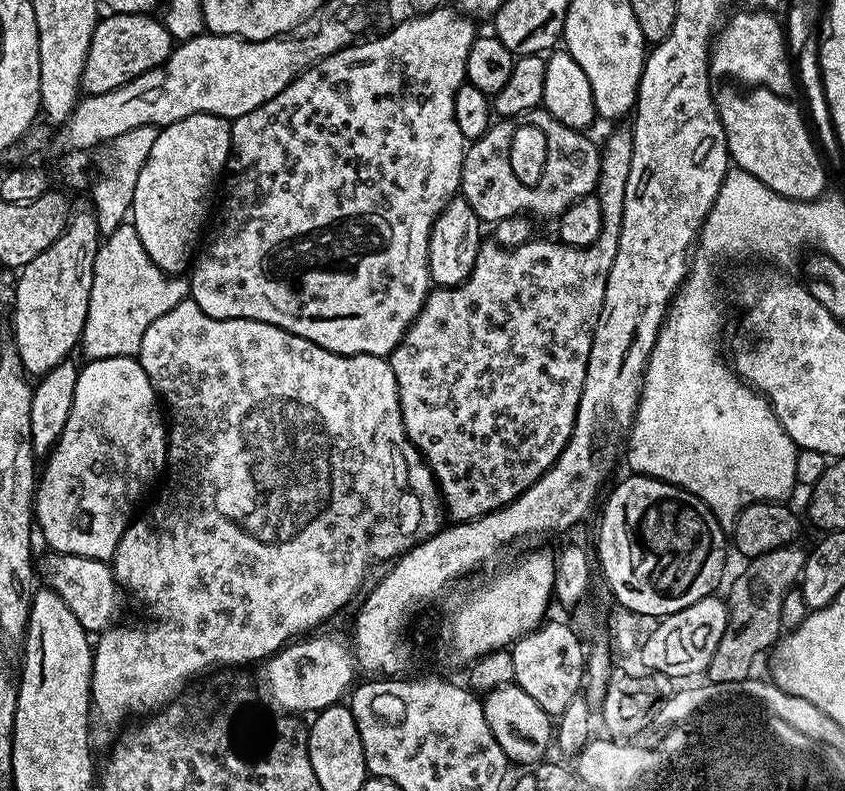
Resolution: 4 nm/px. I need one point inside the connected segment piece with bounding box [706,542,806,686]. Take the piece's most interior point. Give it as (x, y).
(754, 600)

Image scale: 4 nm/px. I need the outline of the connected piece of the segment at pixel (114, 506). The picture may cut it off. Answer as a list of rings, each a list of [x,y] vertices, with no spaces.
[[[137,357],[88,360],[85,365],[78,371],[70,418],[66,418],[66,430],[62,430],[55,448],[48,453],[38,472],[34,524],[39,535],[40,532],[44,535],[51,551],[108,562],[116,553],[122,534],[134,519],[136,499],[156,475],[159,477],[165,471],[168,430],[156,387],[150,382],[146,370],[142,370]]]

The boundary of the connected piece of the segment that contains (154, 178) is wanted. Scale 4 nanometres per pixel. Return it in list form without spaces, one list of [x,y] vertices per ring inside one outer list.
[[[190,114],[190,118],[163,125],[157,131],[150,158],[146,158],[138,186],[134,186],[130,223],[154,266],[163,272],[189,271],[213,211],[212,195],[217,195],[231,151],[232,125],[214,114]]]

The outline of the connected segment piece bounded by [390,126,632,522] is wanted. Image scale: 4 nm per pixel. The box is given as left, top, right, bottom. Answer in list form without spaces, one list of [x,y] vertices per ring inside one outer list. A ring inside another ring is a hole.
[[[616,128],[600,148],[600,181],[596,184],[594,195],[602,206],[602,230],[598,238],[590,246],[575,248],[569,244],[561,244],[555,239],[535,240],[529,238],[516,248],[502,248],[495,242],[481,243],[478,258],[474,262],[474,270],[457,288],[433,287],[424,299],[422,310],[414,318],[414,322],[406,330],[402,342],[393,350],[390,363],[394,370],[394,378],[398,382],[398,398],[402,410],[402,422],[411,442],[421,456],[424,457],[432,476],[436,479],[436,487],[440,493],[443,507],[452,515],[453,521],[476,520],[504,508],[514,498],[518,498],[544,472],[549,472],[554,462],[562,454],[566,442],[570,442],[570,434],[574,430],[578,402],[582,398],[582,386],[586,382],[586,366],[590,362],[590,346],[594,342],[594,330],[598,322],[598,314],[604,305],[606,282],[610,274],[610,266],[614,266],[614,254],[618,254],[618,238],[622,226],[622,214],[626,206],[626,178],[630,178],[630,162],[632,161],[632,129]]]

